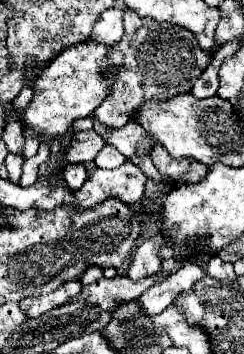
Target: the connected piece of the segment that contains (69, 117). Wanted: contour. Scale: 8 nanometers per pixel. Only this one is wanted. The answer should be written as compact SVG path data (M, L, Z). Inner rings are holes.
M100 41L80 43L76 47L66 47L48 67L36 77L34 97L30 105L20 113L22 121L44 137L56 137L66 133L76 119L92 117L94 109L108 97L112 89L112 79L108 79L108 67L102 63L108 59L110 45Z

